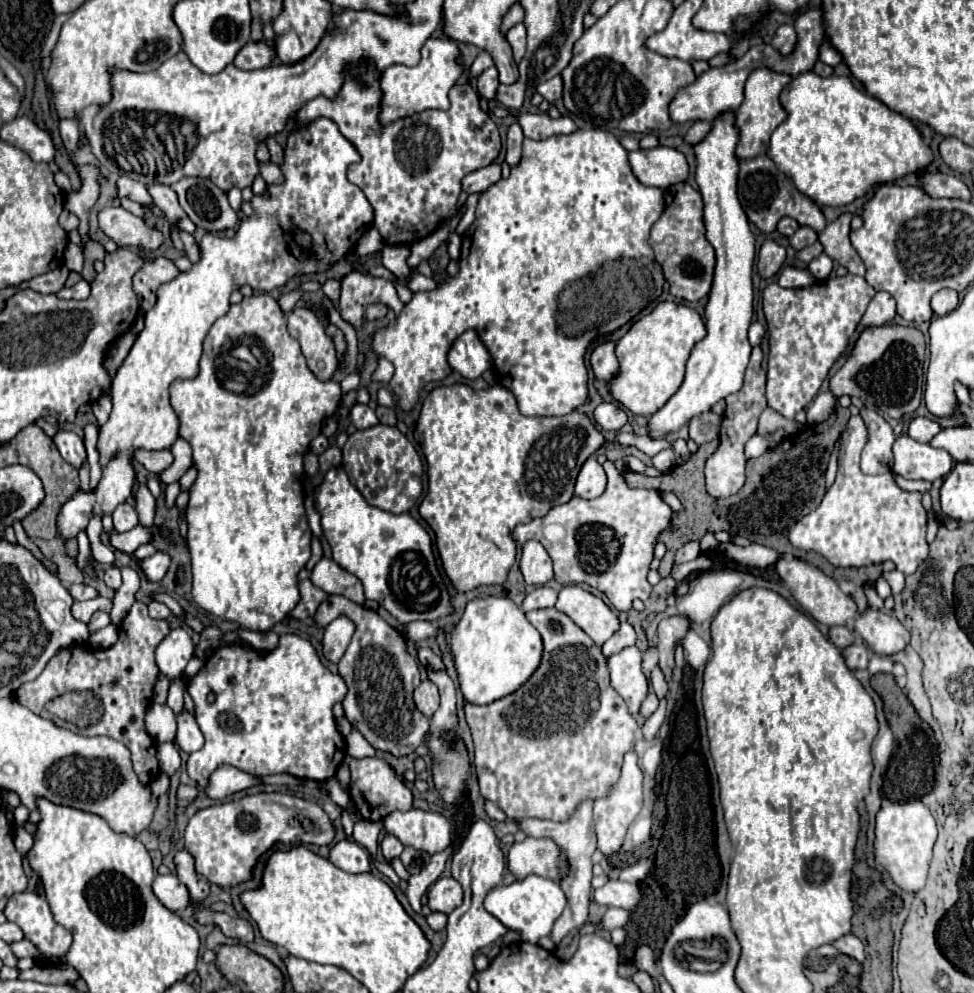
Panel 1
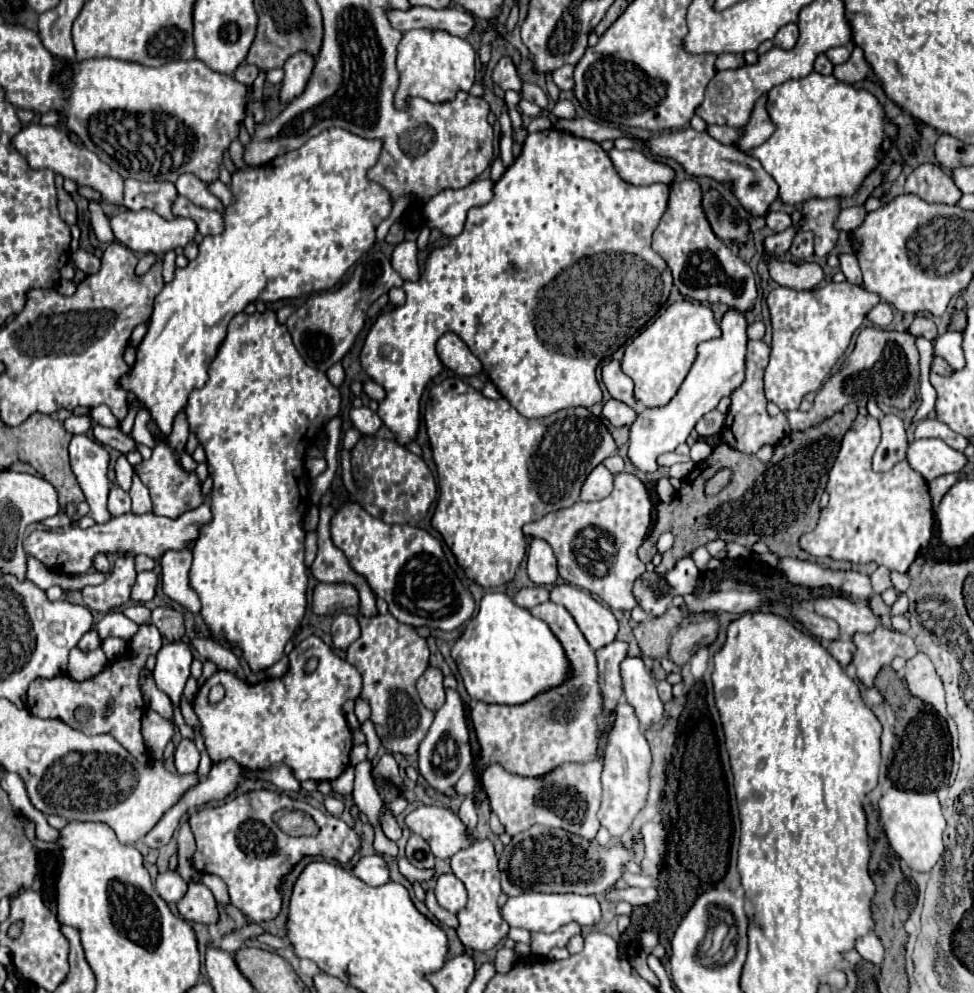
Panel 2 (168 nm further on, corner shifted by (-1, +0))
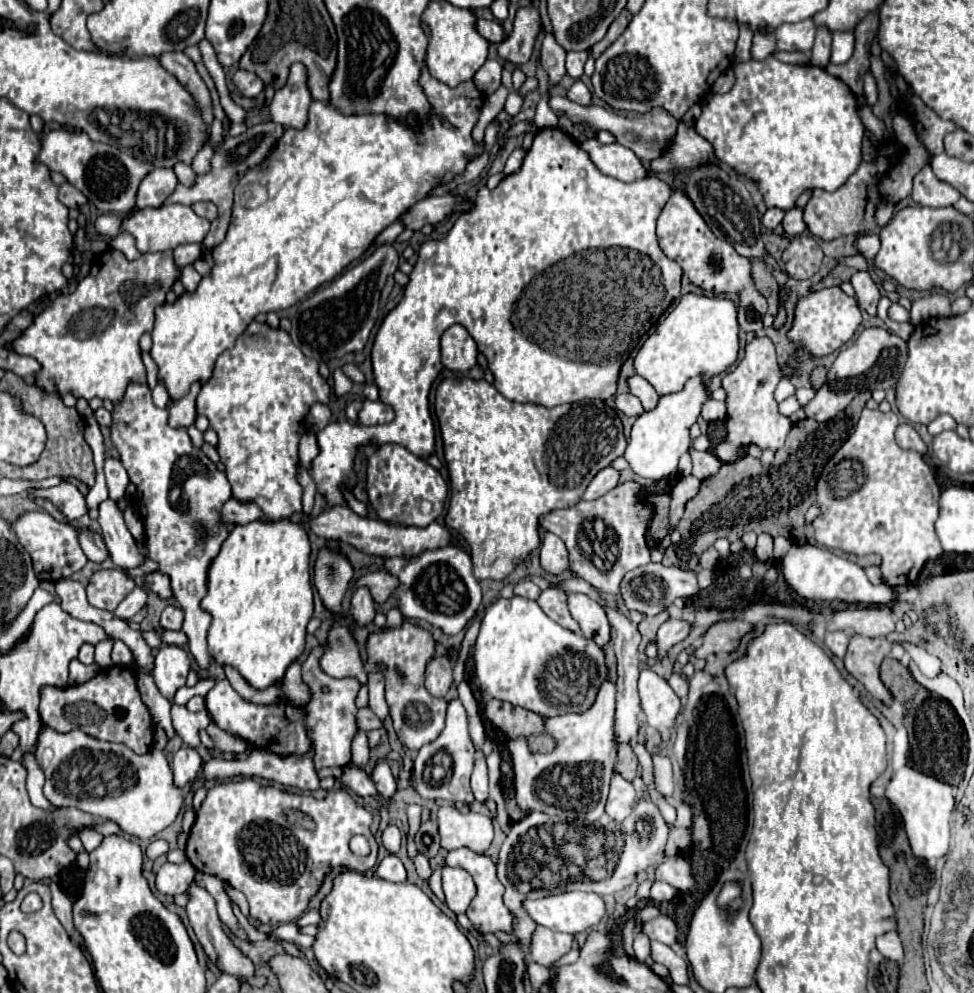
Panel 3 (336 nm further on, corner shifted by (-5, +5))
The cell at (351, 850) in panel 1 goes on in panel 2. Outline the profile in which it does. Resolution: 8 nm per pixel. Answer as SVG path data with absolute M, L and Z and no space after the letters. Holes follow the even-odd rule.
M377 854L361 856L351 872L369 886L381 886L381 884L389 882L389 868L387 868L385 860Z

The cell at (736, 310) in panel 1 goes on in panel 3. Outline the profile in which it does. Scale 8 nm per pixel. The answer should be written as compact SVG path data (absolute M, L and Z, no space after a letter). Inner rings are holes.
M691 379L683 391L663 395L659 405L653 411L645 411L633 425L631 437L625 449L625 459L631 465L633 473L651 481L661 481L673 473L677 473L677 463L683 453L689 451L691 437L689 427L697 421L703 403L709 399L707 383L701 379Z

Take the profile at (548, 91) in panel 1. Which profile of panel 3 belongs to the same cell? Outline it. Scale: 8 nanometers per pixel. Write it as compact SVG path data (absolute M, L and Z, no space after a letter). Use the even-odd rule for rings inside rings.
M569 51L567 53L567 73L575 79L583 75L583 65L589 57L589 51Z

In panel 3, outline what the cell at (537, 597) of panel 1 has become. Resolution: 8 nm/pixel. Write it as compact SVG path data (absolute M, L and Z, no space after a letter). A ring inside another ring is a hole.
M519 581L519 583L515 583L513 593L515 593L515 595L519 595L519 597L537 599L537 597L539 597L539 593L541 593L541 589L539 589L539 585L535 585L533 581Z

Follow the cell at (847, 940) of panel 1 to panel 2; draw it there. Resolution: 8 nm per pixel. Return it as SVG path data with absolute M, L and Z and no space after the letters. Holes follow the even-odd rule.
M865 934L861 938L857 938L855 950L861 954L863 960L873 962L873 964L881 964L883 960L883 946L879 942L879 938L875 934Z

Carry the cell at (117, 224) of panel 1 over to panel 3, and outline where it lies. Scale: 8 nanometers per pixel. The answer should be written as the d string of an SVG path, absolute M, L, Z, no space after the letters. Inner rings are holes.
M173 203L173 205L161 207L161 209L147 207L143 211L137 211L133 217L123 221L123 229L135 237L137 249L141 253L161 253L161 251L169 251L169 249L175 249L175 247L187 245L187 243L203 243L203 239L209 231L209 221L197 217L191 207Z

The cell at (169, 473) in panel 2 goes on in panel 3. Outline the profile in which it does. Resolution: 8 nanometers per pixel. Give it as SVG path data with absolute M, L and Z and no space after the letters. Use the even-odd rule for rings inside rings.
M129 383L125 389L121 401L113 405L113 423L111 423L111 441L115 449L119 451L119 459L123 467L129 473L131 483L137 487L137 497L135 497L135 509L143 519L145 525L145 545L147 545L147 557L153 559L159 565L161 573L167 573L171 577L171 589L175 599L179 601L183 613L185 613L185 623L183 623L183 633L187 635L187 651L193 657L195 665L199 671L209 669L209 653L207 653L207 631L211 623L211 615L205 613L199 603L207 595L207 571L209 563L219 555L221 543L229 537L229 525L221 523L221 507L225 501L233 497L231 485L225 473L221 473L211 459L205 457L201 449L197 449L189 435L187 429L173 429L169 427L167 419L169 413L167 409L159 409L151 401L151 389L147 383ZM179 487L181 499L185 501L185 509L175 509L169 501L171 491Z

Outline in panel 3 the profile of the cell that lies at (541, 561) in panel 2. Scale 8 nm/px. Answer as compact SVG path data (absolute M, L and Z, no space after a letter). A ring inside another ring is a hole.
M545 533L541 545L541 565L553 575L559 575L569 569L569 555L565 553L565 543L553 533Z

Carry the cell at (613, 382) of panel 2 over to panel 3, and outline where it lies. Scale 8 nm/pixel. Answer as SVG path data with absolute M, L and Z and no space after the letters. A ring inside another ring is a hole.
M633 375L633 377L629 379L629 389L631 389L633 395L637 395L637 397L641 399L641 403L643 403L643 407L645 407L647 411L651 411L651 409L657 405L659 395L657 395L657 391L651 387L651 383L645 381L643 377Z

